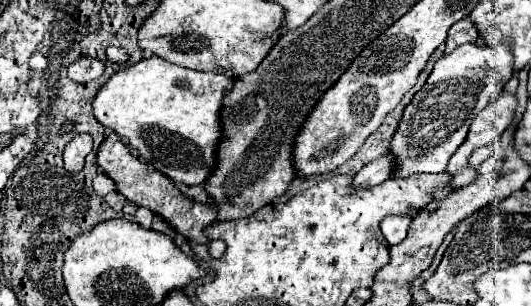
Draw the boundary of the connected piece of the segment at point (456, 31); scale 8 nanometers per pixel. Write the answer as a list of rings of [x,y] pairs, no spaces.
[[[465,17],[465,19],[457,21],[457,23],[449,29],[445,55],[449,55],[457,45],[463,45],[463,43],[475,43],[475,41],[477,41],[477,31],[475,31],[475,27],[471,25],[471,21]]]

